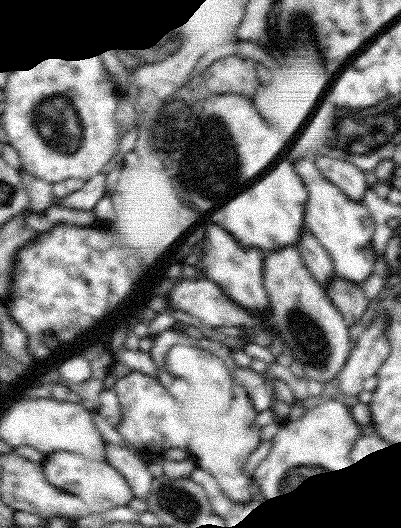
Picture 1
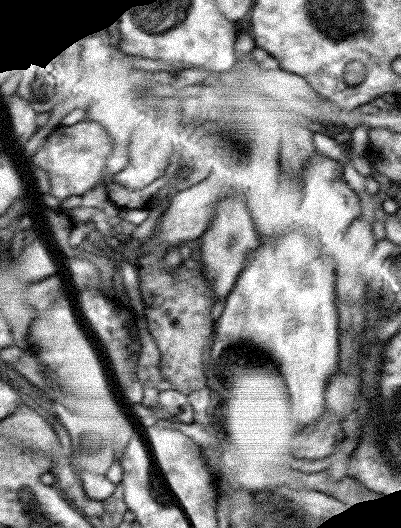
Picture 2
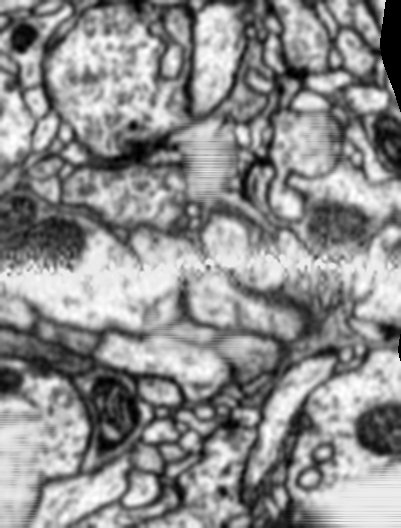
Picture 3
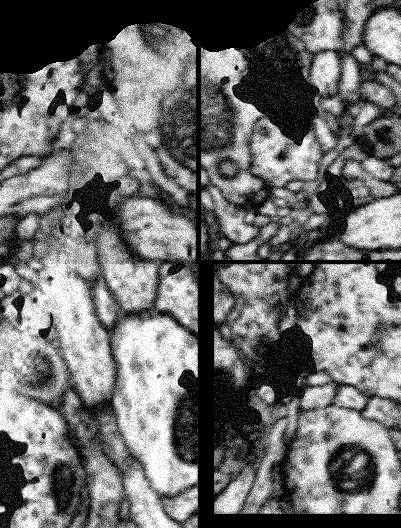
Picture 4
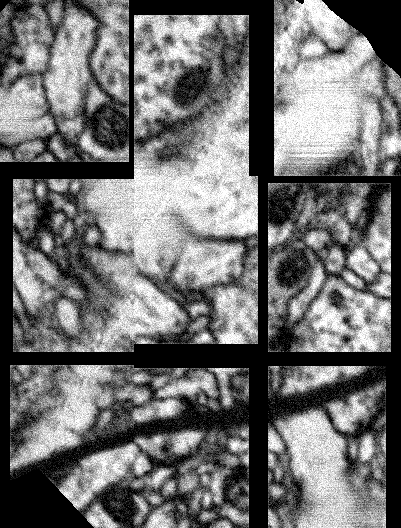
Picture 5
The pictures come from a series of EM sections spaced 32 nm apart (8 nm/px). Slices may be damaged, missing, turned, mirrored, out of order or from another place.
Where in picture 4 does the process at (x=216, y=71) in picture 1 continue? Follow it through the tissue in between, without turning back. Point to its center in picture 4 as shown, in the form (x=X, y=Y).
(x=185, y=504)

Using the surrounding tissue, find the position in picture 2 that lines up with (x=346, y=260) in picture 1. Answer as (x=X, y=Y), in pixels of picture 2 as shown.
(x=314, y=177)

